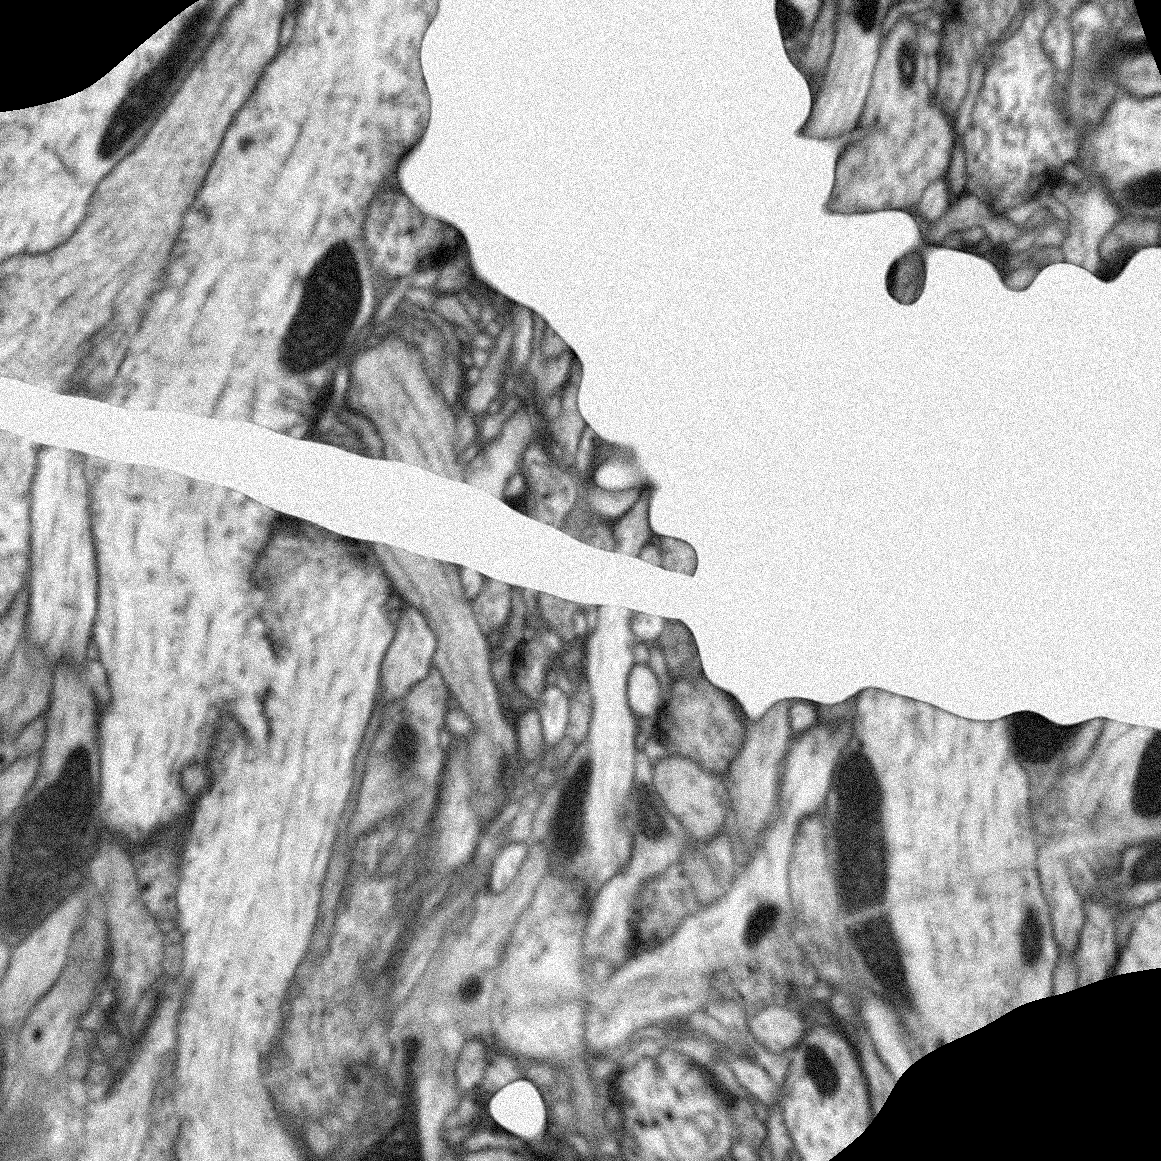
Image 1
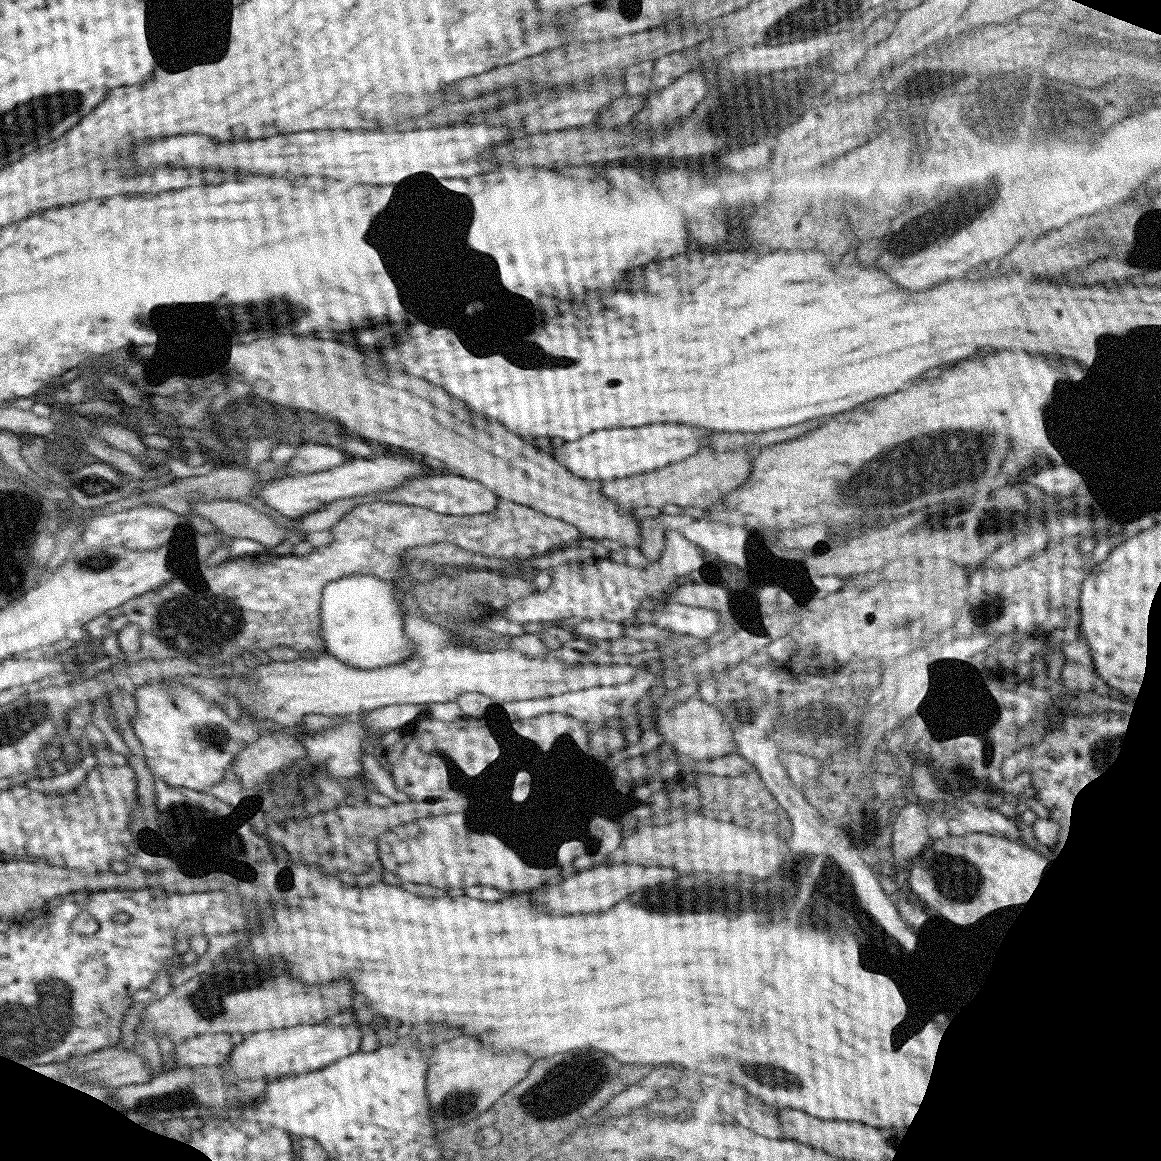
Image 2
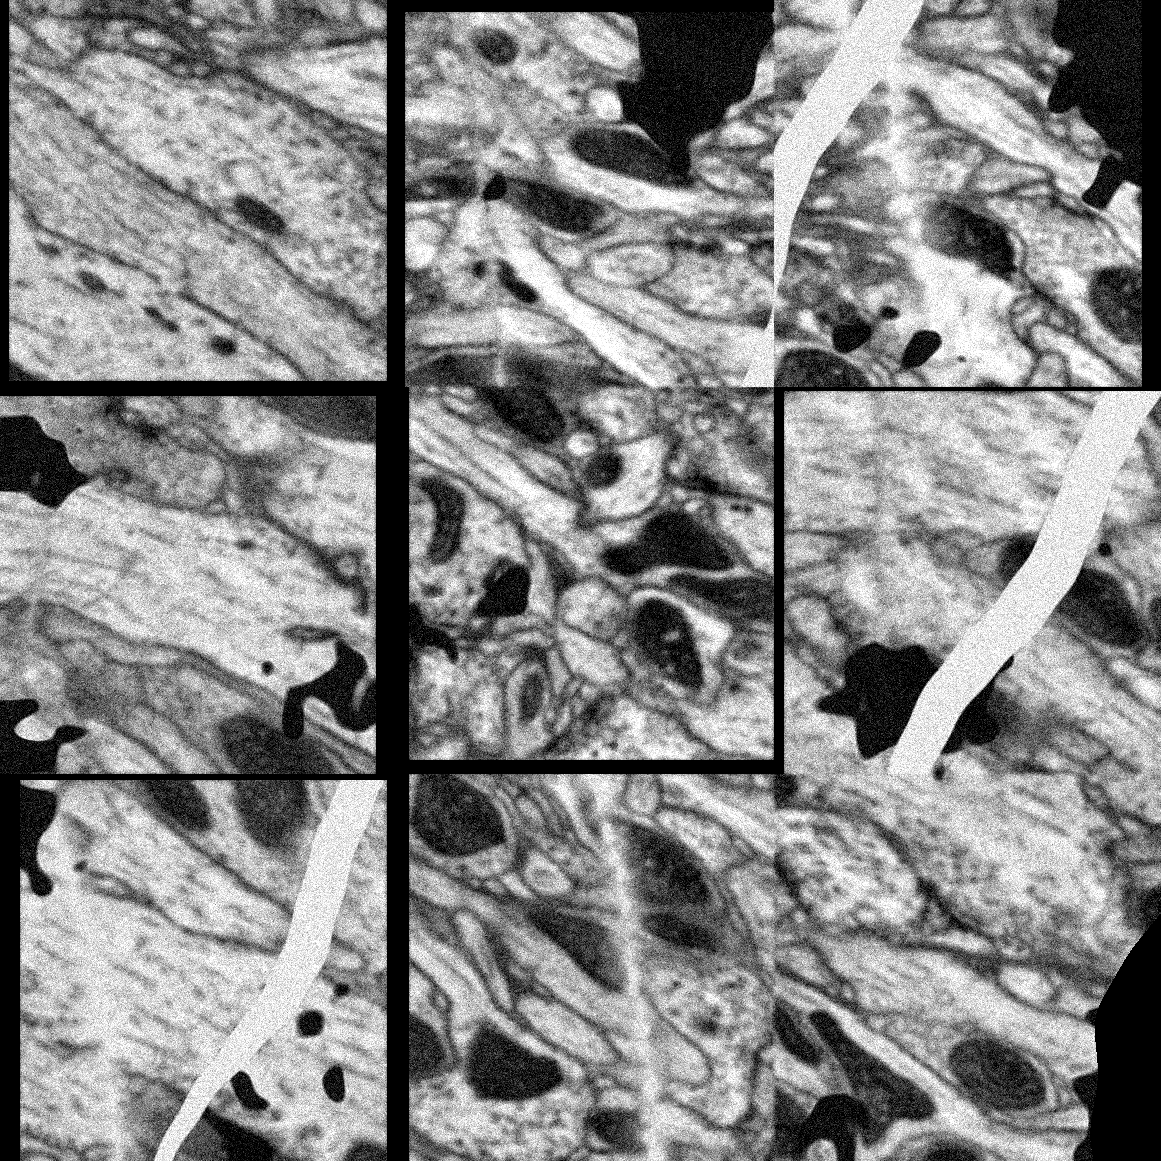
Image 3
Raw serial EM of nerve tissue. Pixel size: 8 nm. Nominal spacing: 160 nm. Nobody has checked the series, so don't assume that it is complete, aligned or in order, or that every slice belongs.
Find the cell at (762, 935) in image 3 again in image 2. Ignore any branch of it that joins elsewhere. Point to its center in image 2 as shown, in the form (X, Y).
(82, 831)

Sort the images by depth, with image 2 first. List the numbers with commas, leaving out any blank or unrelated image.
2, 1, 3

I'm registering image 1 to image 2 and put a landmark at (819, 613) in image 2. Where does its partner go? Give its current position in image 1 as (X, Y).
(539, 877)

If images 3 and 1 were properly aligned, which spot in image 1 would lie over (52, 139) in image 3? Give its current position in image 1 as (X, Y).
(41, 305)

